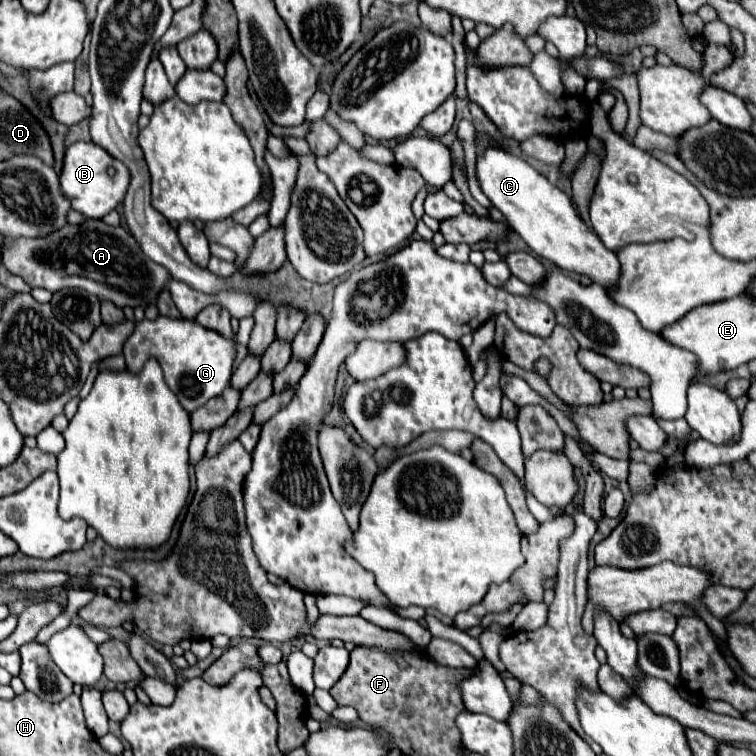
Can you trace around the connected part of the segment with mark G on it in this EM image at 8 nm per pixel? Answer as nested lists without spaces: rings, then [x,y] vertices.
[[[157,316],[157,320],[141,320],[135,326],[133,336],[123,346],[123,354],[127,360],[127,370],[139,372],[149,356],[155,356],[163,368],[163,376],[167,386],[179,398],[187,412],[203,406],[207,400],[221,396],[229,386],[233,364],[235,364],[235,340],[225,338],[211,328],[197,324],[187,318],[169,318]]]

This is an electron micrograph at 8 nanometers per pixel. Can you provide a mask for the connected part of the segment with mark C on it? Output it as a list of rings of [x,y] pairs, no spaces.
[[[487,148],[485,152],[477,152],[475,176],[483,194],[495,208],[501,210],[507,224],[529,244],[535,254],[551,260],[565,272],[575,270],[577,274],[589,274],[591,280],[603,288],[617,284],[617,254],[605,248],[605,244],[601,244],[601,240],[587,228],[575,212],[569,196],[553,186],[529,162],[501,148]]]

